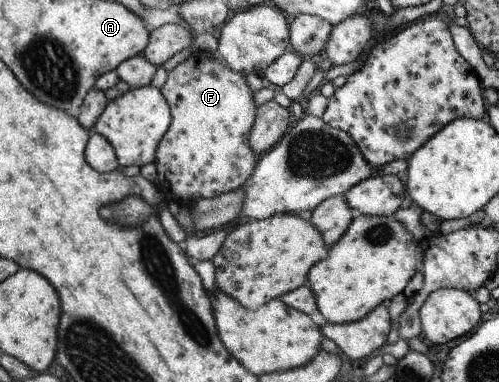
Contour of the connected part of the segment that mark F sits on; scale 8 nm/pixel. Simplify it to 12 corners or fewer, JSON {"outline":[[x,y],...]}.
{"outline":[[191,51],[160,92],[159,178],[193,204],[239,189],[257,158],[246,76]]}

